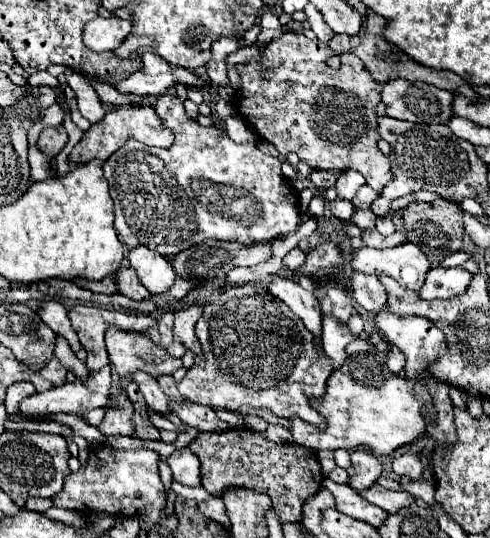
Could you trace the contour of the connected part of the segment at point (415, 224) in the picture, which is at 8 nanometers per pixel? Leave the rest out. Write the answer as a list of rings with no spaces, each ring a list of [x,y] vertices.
[[[435,198],[433,202],[413,202],[403,210],[403,228],[407,240],[417,244],[435,264],[463,246],[463,210],[457,202],[447,198]]]

